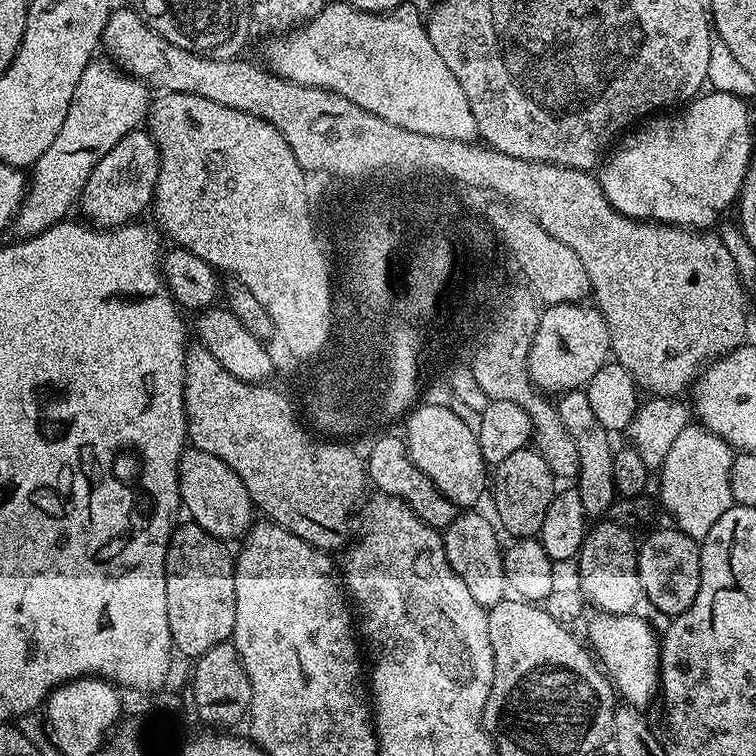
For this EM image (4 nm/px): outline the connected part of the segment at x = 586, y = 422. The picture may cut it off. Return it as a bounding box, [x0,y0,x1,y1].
[554,390,618,518]

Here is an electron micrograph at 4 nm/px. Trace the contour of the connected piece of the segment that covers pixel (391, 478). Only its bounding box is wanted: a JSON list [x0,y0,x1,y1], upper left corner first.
[366,435,458,530]

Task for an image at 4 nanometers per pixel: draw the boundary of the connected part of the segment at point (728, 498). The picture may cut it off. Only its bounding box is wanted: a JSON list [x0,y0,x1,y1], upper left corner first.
[658,426,734,542]

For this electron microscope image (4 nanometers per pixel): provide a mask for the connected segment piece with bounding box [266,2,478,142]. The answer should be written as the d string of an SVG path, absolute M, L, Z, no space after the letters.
M328 2L313 20L289 34L273 39L276 41L268 48L266 64L273 76L302 86L342 94L342 98L350 98L354 106L362 106L362 110L378 114L378 118L386 118L386 122L394 122L394 126L402 126L414 134L475 141L478 133L470 102L462 86L458 86L458 78L454 78L446 62L442 62L438 50L434 50L434 42L430 42L425 24L421 9L411 2L391 12L360 12L346 2Z

